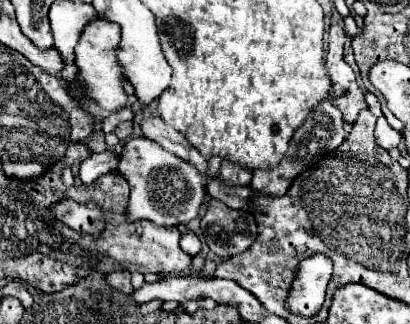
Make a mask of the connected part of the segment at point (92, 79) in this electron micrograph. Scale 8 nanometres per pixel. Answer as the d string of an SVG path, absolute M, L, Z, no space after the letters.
M93 19L89 25L85 25L79 37L79 43L75 47L75 65L79 67L79 75L87 85L87 95L95 99L109 113L115 113L127 107L127 93L123 89L127 79L123 75L121 63L117 61L117 51L121 43L119 29L121 27L117 23L111 23L107 19Z

